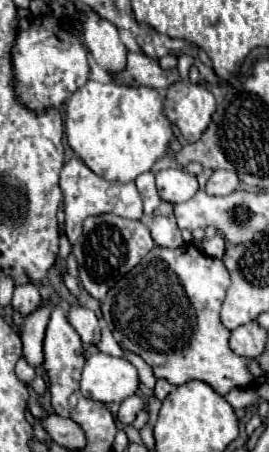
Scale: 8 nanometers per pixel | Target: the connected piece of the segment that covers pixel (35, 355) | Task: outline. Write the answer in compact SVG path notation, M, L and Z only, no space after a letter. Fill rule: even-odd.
M43 300L31 316L25 316L21 340L23 340L23 358L39 368L43 364L43 336L49 322L49 314L53 310L53 302Z

